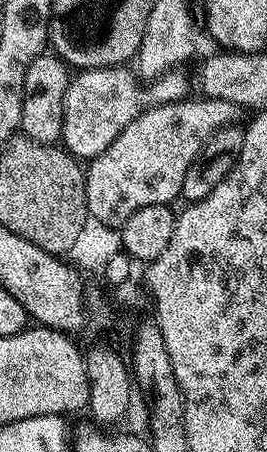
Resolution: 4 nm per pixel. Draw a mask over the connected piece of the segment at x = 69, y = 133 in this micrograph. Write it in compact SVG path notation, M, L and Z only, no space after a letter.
M126 66L87 68L79 71L71 79L66 95L64 130L61 139L61 143L71 156L89 162L104 150L108 150L116 134L120 134L120 130L128 126L128 122L132 122L146 109L187 99L186 76L182 70L166 71L162 76L151 79L147 83L150 84L147 88L142 88L143 81L128 69Z

